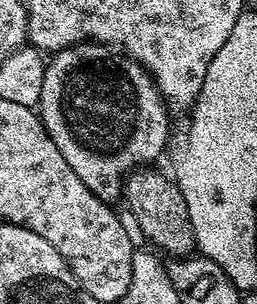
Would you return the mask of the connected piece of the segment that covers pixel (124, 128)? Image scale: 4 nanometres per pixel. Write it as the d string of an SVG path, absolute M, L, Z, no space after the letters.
M84 42L54 53L46 61L37 111L49 138L57 142L57 150L73 166L73 174L93 195L108 202L115 202L118 196L120 199L125 192L125 178L140 166L155 162L167 144L169 112L155 79L130 56L105 44Z

